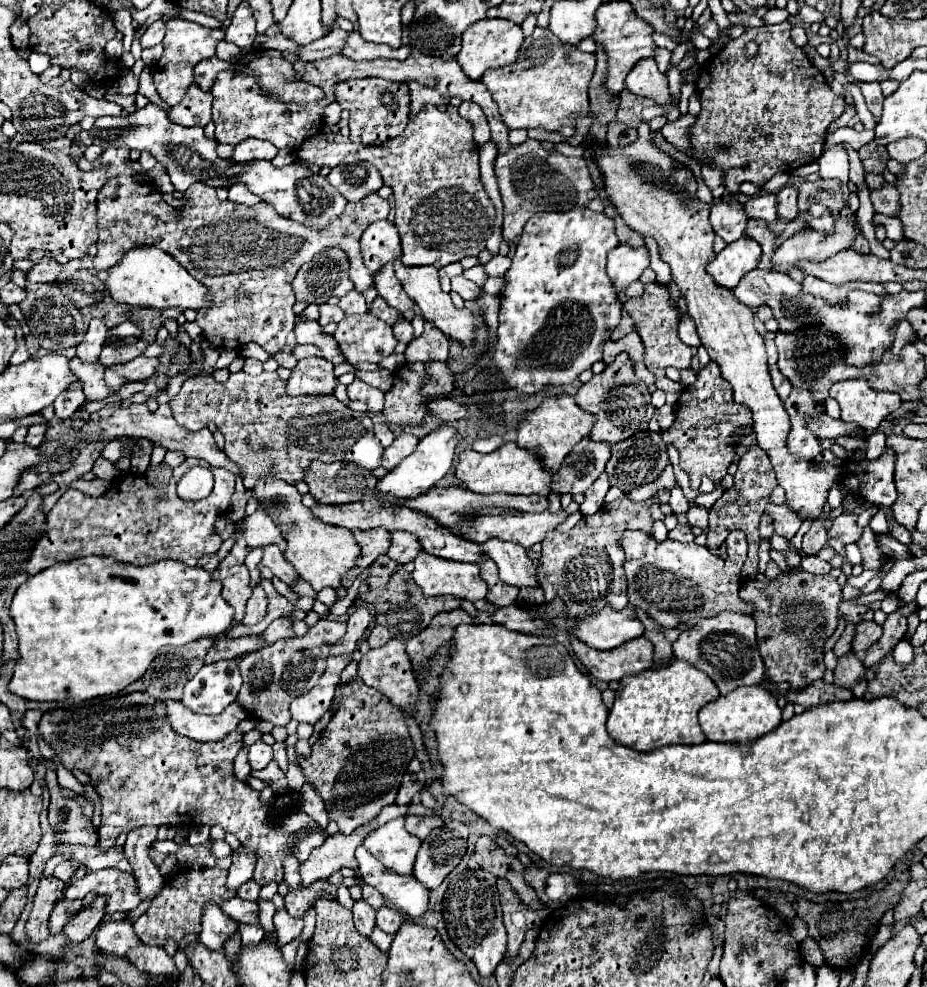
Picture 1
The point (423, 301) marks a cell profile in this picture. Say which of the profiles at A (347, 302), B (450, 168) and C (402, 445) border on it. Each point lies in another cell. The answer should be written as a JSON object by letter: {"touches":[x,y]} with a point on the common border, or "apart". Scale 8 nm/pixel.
{"A":"apart","B":{"touches":[417,265]},"C":"apart"}

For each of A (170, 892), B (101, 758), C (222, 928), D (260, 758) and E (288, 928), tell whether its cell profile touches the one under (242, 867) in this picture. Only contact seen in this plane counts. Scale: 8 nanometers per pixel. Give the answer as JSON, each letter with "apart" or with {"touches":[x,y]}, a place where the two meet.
{"A":{"touches":[225,882]},"B":{"touches":[254,855]},"C":"apart","D":"apart","E":"apart"}

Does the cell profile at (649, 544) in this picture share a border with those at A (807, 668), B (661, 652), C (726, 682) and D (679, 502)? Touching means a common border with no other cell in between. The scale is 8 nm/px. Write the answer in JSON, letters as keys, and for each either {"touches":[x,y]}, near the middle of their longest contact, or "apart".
{"A":{"touches":[745,601]},"B":{"touches":[660,624]},"C":{"touches":[717,615]},"D":"apart"}

